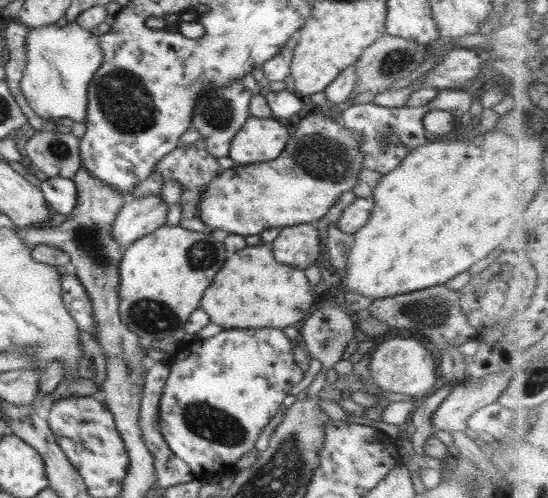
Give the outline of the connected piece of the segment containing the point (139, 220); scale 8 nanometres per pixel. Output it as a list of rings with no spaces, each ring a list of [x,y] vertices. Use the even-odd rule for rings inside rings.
[[[160,192],[146,197],[131,197],[117,213],[111,236],[120,245],[129,246],[143,235],[166,225],[168,209]]]

